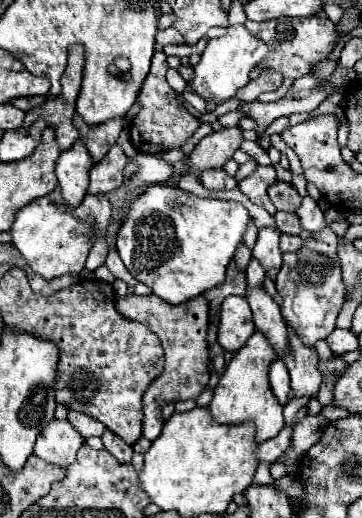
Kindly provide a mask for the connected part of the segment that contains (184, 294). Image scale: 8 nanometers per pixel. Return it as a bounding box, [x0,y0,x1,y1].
[116,185,252,305]

